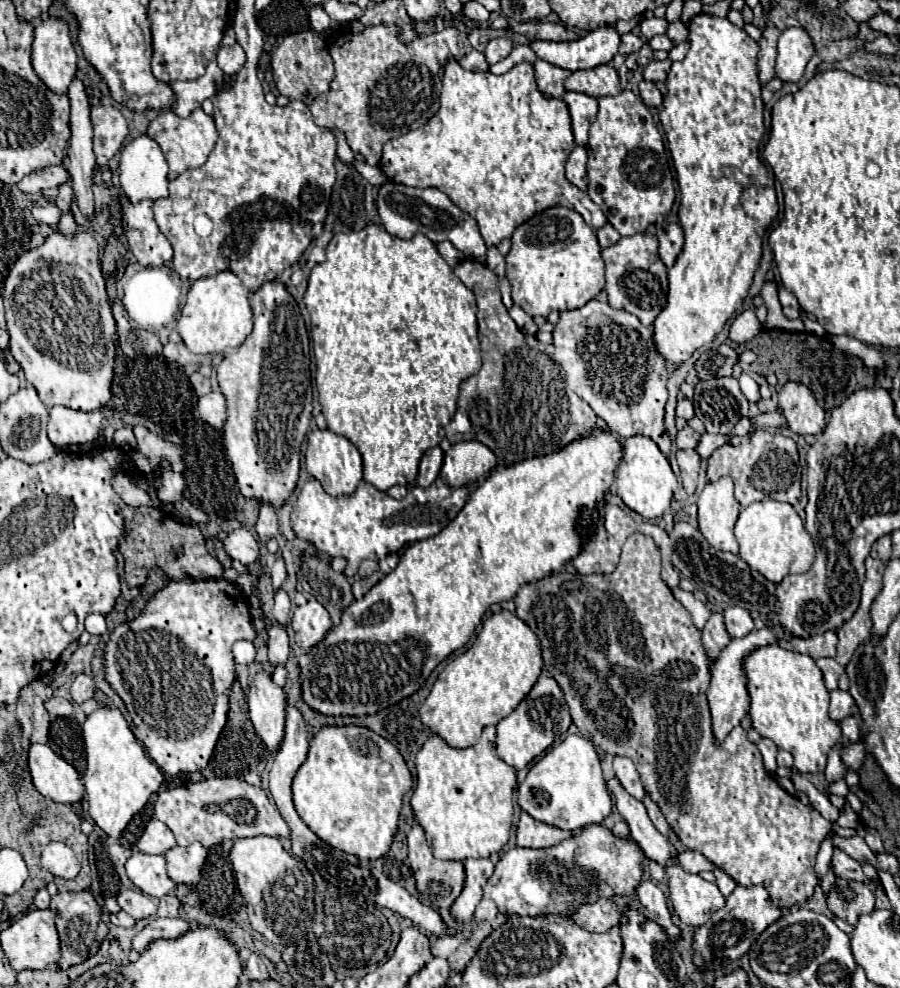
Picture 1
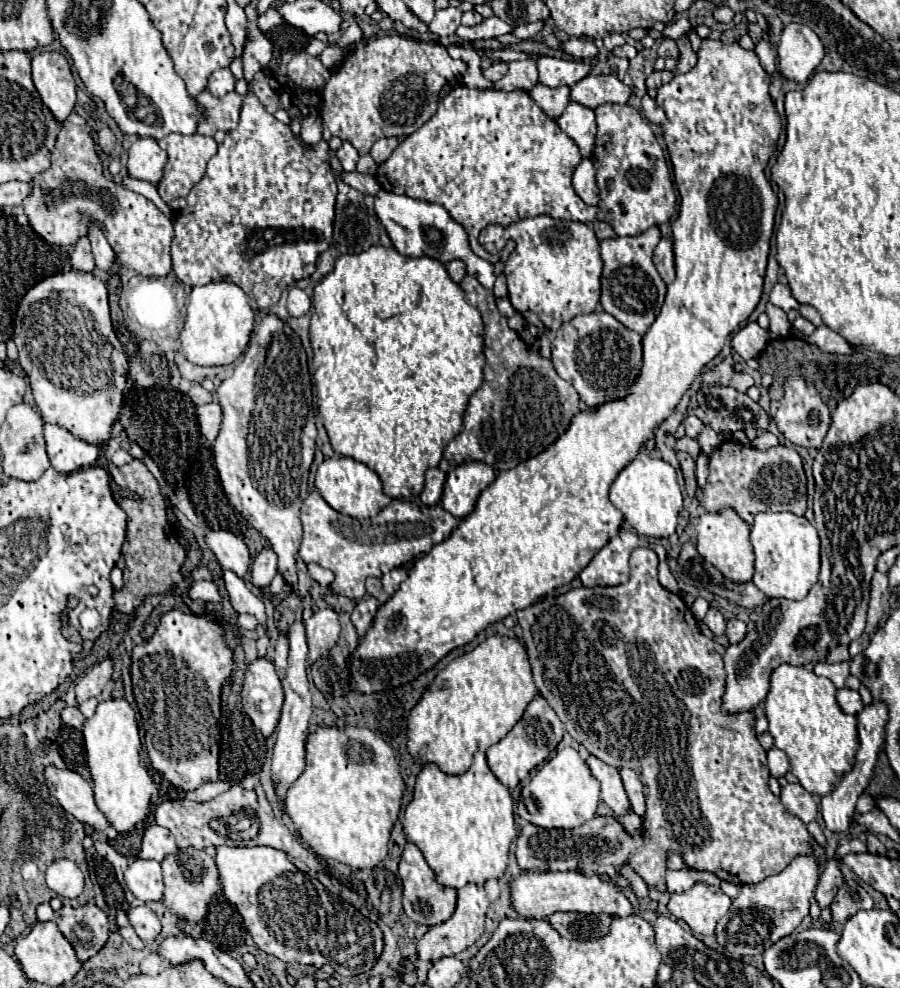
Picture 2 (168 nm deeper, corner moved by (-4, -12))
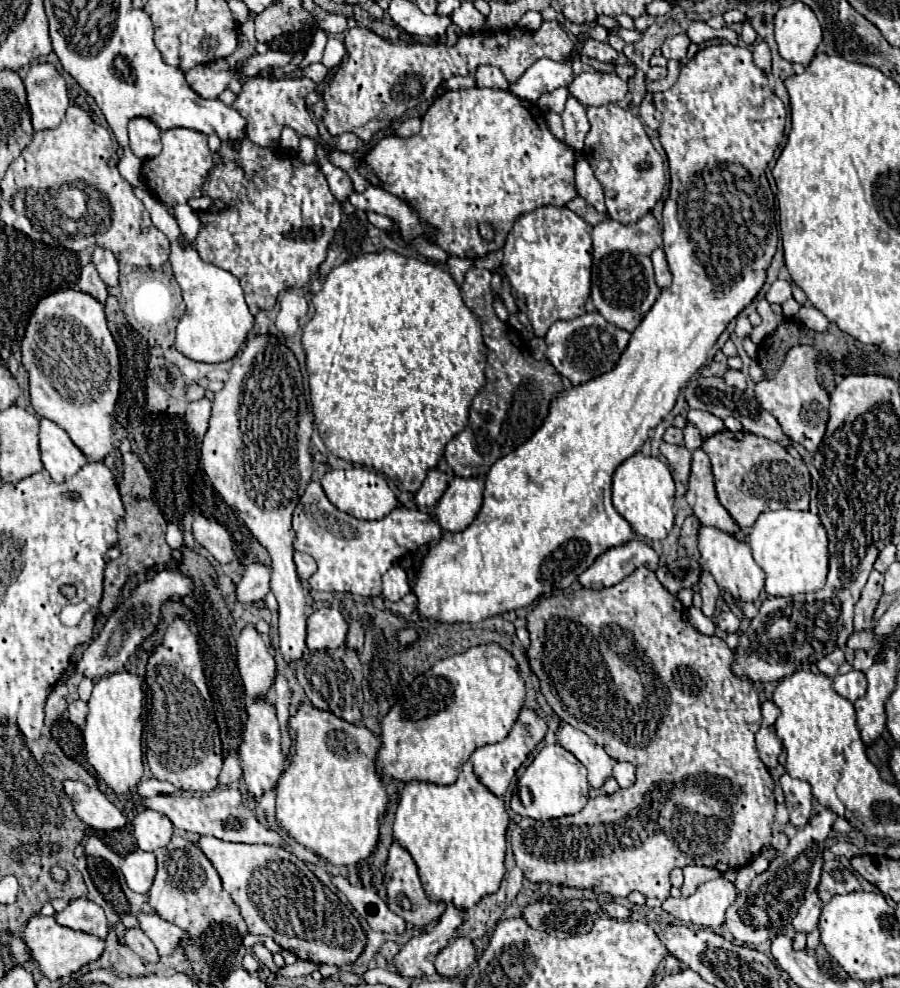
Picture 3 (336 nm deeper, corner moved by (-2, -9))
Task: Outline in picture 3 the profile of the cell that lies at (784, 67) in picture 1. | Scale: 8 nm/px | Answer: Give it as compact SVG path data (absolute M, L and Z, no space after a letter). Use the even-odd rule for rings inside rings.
M799 1L779 9L775 15L775 41L785 61L807 67L821 43L821 25L815 13Z

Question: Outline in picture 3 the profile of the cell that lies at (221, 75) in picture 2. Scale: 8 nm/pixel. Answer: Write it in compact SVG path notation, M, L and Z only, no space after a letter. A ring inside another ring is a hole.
M197 65L195 69L191 69L191 73L187 73L187 83L201 97L215 99L229 87L232 75L237 75L236 70L213 71L209 65Z

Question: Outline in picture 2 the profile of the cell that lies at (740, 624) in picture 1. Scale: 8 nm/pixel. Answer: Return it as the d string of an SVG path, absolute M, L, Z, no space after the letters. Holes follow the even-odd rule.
M731 618L731 620L727 622L727 630L725 630L725 634L727 634L727 638L729 638L731 644L741 642L741 640L745 638L745 632L747 632L747 628L745 628L743 622L739 622L739 620L735 620L735 618Z

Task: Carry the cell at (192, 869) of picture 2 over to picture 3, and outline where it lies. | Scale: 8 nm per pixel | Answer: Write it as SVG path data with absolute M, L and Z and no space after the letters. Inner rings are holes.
M173 837L171 843L155 851L157 855L157 875L153 887L149 889L149 905L165 921L185 929L191 937L203 935L211 923L229 923L241 933L247 931L243 919L239 917L239 907L231 901L229 893L221 887L221 879L205 857L205 853L189 839Z

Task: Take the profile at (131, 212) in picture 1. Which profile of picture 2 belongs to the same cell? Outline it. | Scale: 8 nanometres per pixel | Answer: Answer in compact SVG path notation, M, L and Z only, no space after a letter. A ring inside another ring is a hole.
M71 112L69 118L61 124L55 148L51 152L51 166L45 172L39 172L37 176L33 176L29 186L31 186L31 194L21 202L23 212L25 212L31 228L39 236L43 236L49 244L57 244L57 246L77 244L77 240L87 236L89 224L95 222L105 232L107 242L111 244L111 248L117 254L117 260L123 266L135 270L137 274L159 276L159 278L167 276L171 272L171 254L169 254L171 240L173 240L173 222L171 222L171 218L165 216L145 196L127 190L125 186L113 182L111 178L107 178L103 174L103 164L101 164L99 152L95 148L95 142L91 138L91 128L89 128L87 120L83 116L79 116L77 112Z

